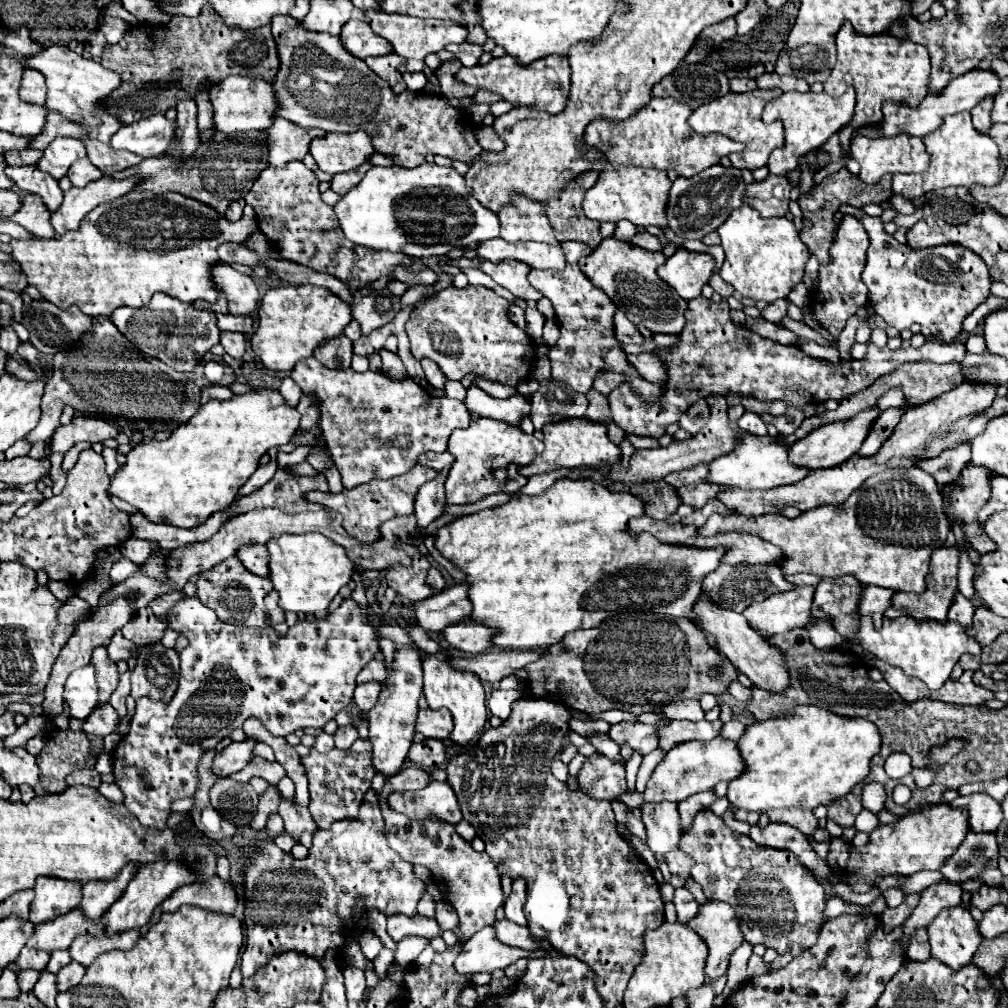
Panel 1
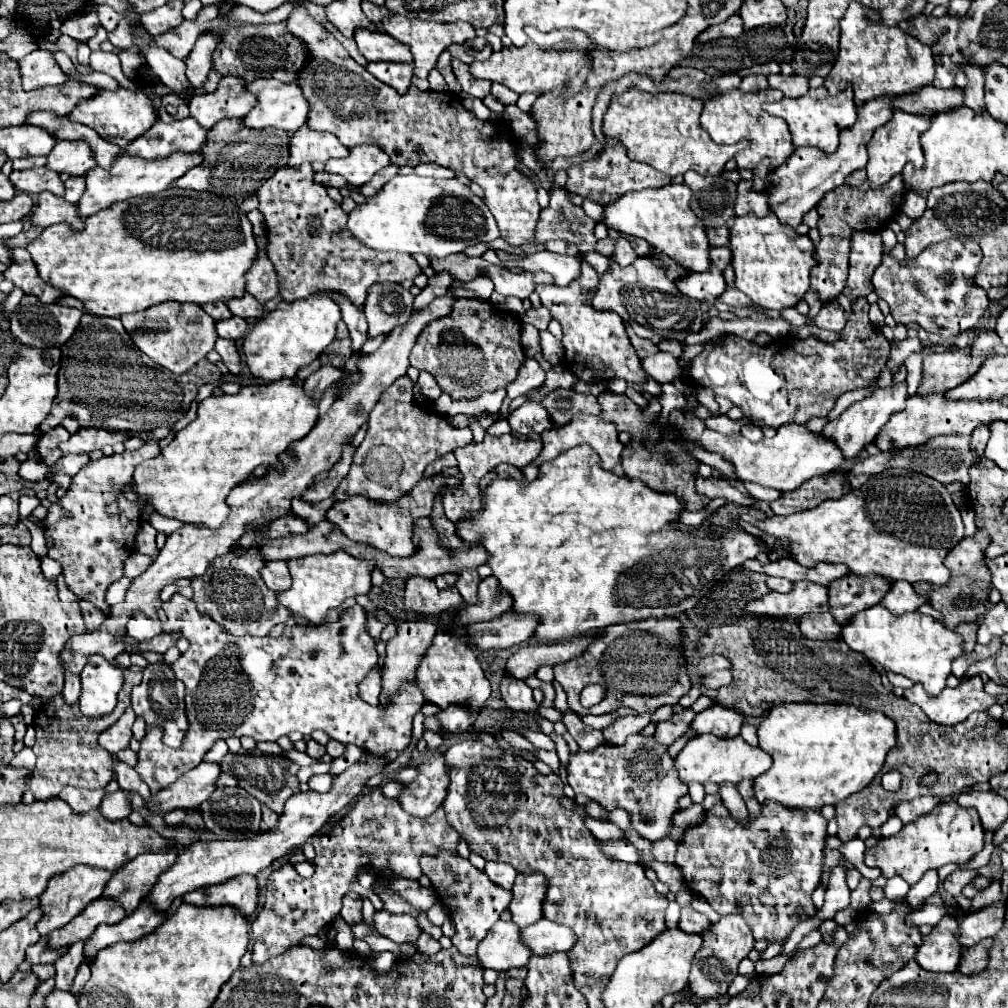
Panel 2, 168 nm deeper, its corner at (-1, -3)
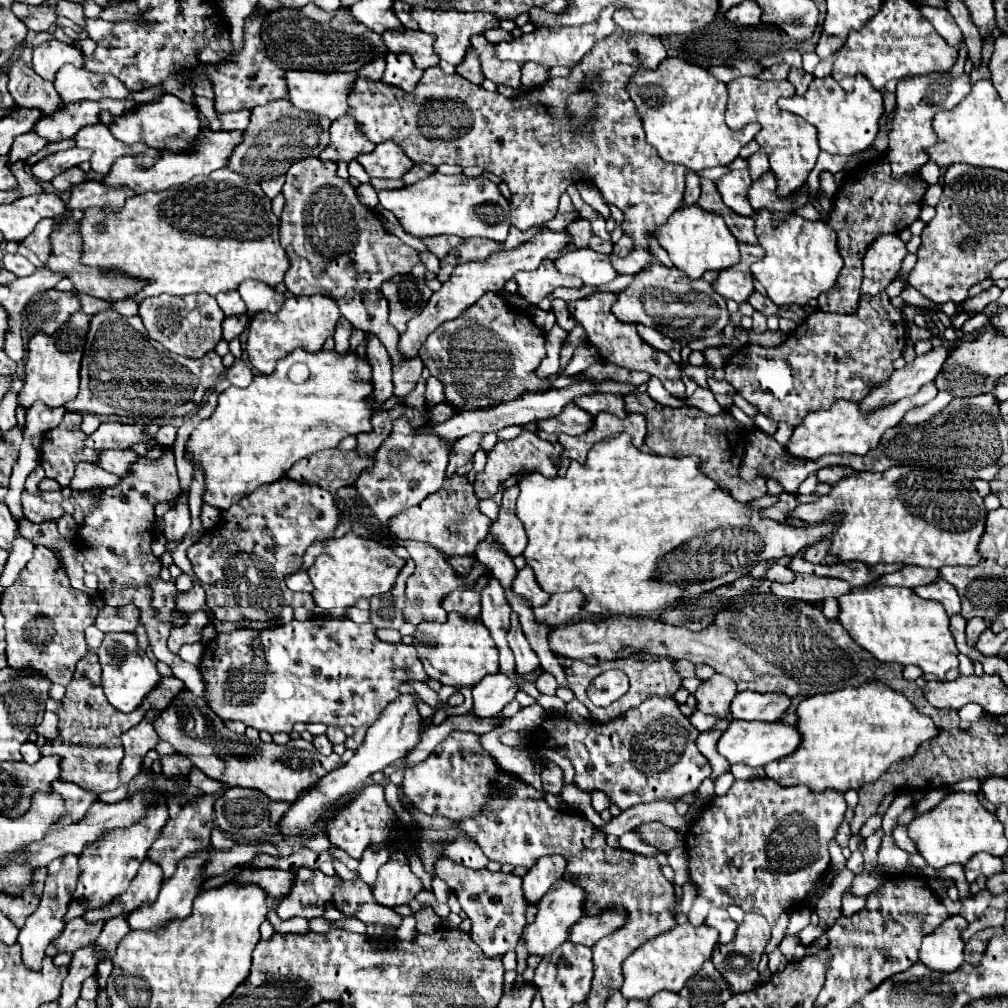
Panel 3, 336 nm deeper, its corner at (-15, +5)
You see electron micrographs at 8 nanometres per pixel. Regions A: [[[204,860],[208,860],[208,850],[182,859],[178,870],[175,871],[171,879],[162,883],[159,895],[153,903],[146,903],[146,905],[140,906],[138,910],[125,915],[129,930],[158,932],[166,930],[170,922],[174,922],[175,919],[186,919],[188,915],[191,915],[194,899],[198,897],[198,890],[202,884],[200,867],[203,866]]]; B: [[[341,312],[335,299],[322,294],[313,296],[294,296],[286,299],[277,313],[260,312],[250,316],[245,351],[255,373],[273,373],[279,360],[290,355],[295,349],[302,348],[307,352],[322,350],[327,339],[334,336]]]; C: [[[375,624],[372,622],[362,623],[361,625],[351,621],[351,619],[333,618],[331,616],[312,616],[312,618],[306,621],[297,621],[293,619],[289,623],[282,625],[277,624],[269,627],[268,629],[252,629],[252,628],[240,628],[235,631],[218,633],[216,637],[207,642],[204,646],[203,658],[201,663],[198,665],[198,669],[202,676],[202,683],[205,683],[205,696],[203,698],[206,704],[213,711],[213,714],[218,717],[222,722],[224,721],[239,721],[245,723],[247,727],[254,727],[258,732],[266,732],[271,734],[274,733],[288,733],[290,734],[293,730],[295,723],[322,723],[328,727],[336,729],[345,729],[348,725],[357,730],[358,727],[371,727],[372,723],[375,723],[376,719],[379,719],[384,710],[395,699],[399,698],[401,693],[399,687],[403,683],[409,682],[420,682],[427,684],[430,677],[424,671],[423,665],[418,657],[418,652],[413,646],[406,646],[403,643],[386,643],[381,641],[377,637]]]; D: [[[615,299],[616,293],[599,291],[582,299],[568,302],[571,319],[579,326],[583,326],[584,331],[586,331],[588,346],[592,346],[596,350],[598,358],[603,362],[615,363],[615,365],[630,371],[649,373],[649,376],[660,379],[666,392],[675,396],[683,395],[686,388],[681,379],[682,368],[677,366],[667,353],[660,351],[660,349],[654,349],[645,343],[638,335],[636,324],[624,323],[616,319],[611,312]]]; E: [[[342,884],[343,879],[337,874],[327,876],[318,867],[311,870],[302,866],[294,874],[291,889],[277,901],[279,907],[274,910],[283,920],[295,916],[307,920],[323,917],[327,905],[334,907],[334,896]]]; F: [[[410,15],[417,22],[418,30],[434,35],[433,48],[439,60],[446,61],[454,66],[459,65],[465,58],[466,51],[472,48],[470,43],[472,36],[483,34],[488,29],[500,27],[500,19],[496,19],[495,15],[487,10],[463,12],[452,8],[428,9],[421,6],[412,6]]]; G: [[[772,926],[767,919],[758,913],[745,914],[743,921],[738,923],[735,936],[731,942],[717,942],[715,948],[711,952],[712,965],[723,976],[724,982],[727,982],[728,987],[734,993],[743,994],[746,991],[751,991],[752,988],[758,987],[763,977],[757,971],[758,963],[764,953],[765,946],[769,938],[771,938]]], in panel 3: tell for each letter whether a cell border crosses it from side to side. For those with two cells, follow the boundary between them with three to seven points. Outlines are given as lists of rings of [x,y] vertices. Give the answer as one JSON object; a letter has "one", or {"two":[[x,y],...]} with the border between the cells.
{"A":"one","B":"one","C":"one","D":"one","E":"one","F":"one","G":"one"}

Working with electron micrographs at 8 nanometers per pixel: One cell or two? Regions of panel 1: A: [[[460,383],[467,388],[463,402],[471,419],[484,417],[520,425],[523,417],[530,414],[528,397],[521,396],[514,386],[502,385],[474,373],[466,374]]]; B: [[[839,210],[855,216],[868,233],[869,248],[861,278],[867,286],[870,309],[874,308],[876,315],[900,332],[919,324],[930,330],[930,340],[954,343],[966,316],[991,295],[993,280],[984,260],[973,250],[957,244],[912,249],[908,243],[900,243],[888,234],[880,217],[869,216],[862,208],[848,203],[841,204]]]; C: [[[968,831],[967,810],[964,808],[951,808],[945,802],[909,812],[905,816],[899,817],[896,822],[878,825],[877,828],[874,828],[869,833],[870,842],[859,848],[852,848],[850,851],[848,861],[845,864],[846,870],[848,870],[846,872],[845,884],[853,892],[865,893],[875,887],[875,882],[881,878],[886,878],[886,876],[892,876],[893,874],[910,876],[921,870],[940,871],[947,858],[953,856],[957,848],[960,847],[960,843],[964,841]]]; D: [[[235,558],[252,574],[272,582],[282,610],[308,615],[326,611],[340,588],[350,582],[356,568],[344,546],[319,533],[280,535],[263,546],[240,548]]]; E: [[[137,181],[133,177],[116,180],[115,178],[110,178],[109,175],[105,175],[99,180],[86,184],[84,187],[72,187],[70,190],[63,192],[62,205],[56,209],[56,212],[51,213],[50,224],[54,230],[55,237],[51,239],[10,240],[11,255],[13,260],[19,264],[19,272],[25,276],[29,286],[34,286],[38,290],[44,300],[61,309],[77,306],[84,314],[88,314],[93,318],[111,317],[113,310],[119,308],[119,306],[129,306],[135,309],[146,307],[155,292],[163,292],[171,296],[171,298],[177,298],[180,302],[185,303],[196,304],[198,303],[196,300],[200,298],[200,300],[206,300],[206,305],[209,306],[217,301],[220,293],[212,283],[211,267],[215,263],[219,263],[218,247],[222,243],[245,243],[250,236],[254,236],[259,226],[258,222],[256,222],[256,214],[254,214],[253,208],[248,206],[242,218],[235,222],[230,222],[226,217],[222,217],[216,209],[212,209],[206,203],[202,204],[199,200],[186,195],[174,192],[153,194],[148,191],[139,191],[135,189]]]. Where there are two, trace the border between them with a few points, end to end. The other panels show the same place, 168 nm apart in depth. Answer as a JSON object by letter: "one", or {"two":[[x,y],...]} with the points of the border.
{"A":{"two":[[467,389],[475,383],[495,397],[503,398],[512,394],[519,395]]},"B":"one","C":"one","D":{"two":[[266,545],[268,557],[267,577]]},"E":{"two":[[134,189],[109,202],[99,203],[75,229],[54,237]]}}

